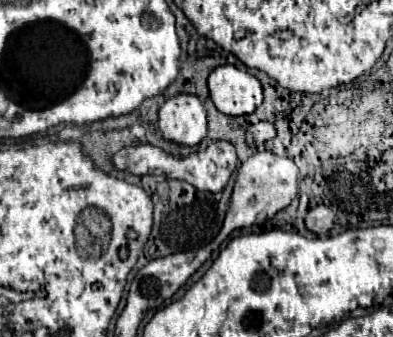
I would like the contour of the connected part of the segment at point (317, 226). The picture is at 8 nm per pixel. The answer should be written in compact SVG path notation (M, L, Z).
M316 206L306 214L306 228L318 236L328 234L334 222L337 222L337 214L328 206Z

